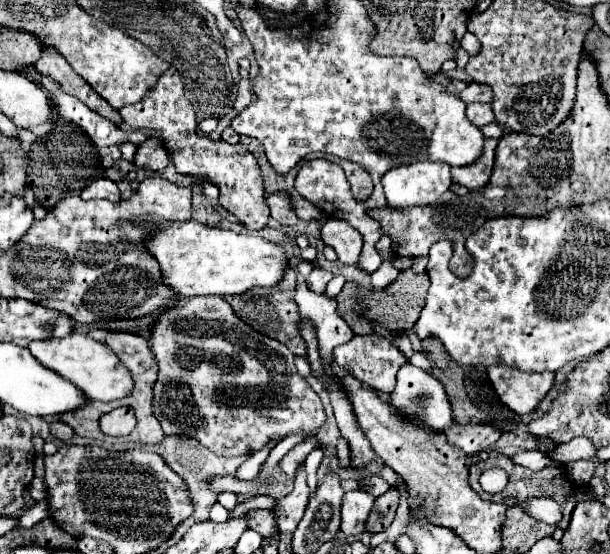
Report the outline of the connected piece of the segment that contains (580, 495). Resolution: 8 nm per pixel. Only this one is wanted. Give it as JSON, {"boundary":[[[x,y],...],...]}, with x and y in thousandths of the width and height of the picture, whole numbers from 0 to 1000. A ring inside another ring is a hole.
{"boundary":[[[803,816],[797,830],[787,830],[787,834],[780,834],[780,838],[770,841],[770,874],[777,877],[777,884],[784,884],[784,892],[790,892],[790,899],[797,899],[797,903],[810,903],[810,906],[830,906],[833,899],[862,903],[862,899],[869,899],[869,895],[895,895],[895,899],[908,899],[908,903],[921,913],[921,921],[925,921],[925,935],[921,935],[921,942],[918,942],[918,953],[928,953],[928,949],[931,949],[931,942],[934,942],[934,928],[938,928],[941,913],[944,913],[951,903],[957,903],[957,899],[970,903],[970,899],[974,899],[970,888],[964,888],[964,895],[961,895],[957,877],[944,877],[941,870],[934,874],[934,866],[931,866],[931,852],[928,852],[925,845],[918,845],[918,841],[895,841],[895,845],[889,845],[889,848],[882,848],[882,852],[872,852],[872,848],[859,845],[859,841],[843,838],[833,823],[816,819],[816,816]],[[800,845],[823,845],[823,848],[833,852],[836,866],[833,866],[833,877],[826,881],[826,888],[816,888],[816,892],[787,888],[790,877],[787,877],[784,863],[787,863],[787,856],[790,856],[793,848],[800,848]]]}

